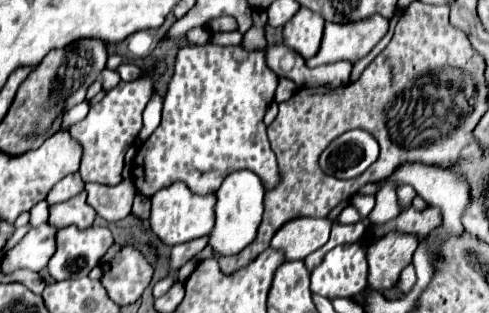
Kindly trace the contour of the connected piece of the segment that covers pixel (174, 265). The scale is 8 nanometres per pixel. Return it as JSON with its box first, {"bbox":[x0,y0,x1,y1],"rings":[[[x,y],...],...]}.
{"bbox":[170,238,206,272],"rings":[[[198,238],[194,242],[186,242],[182,246],[174,246],[170,254],[170,272],[176,272],[182,264],[186,264],[190,258],[194,258],[206,244],[206,238]]]}

